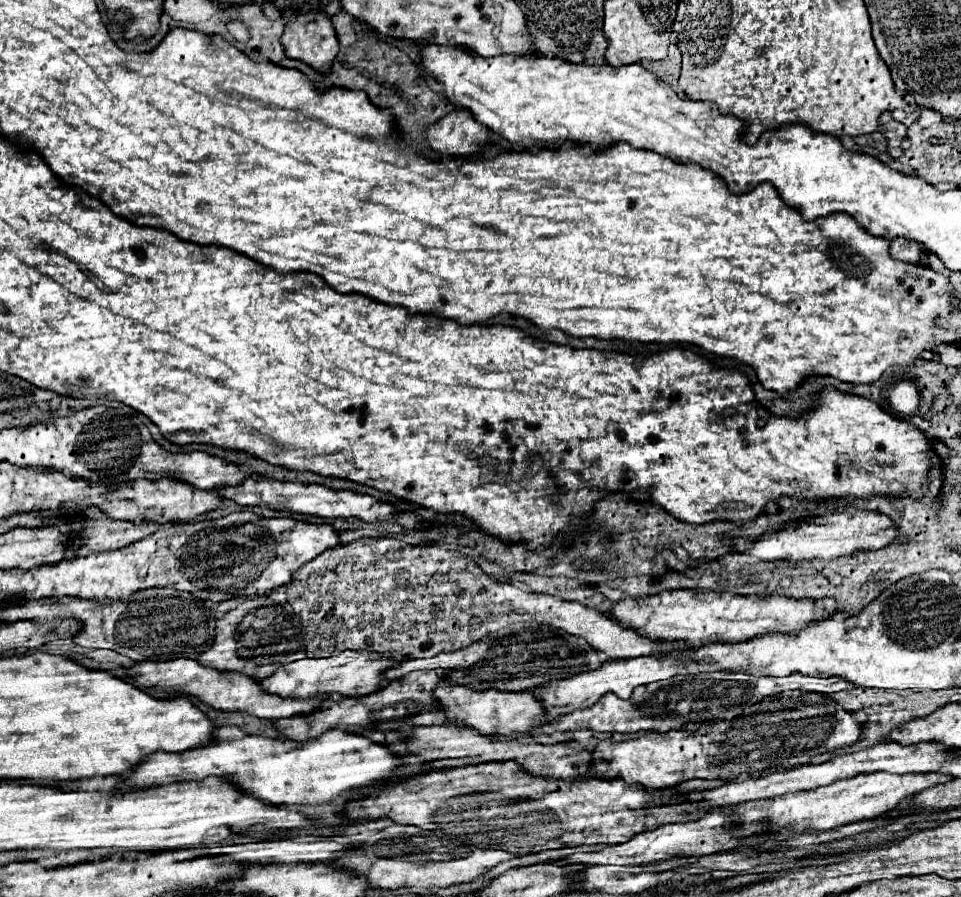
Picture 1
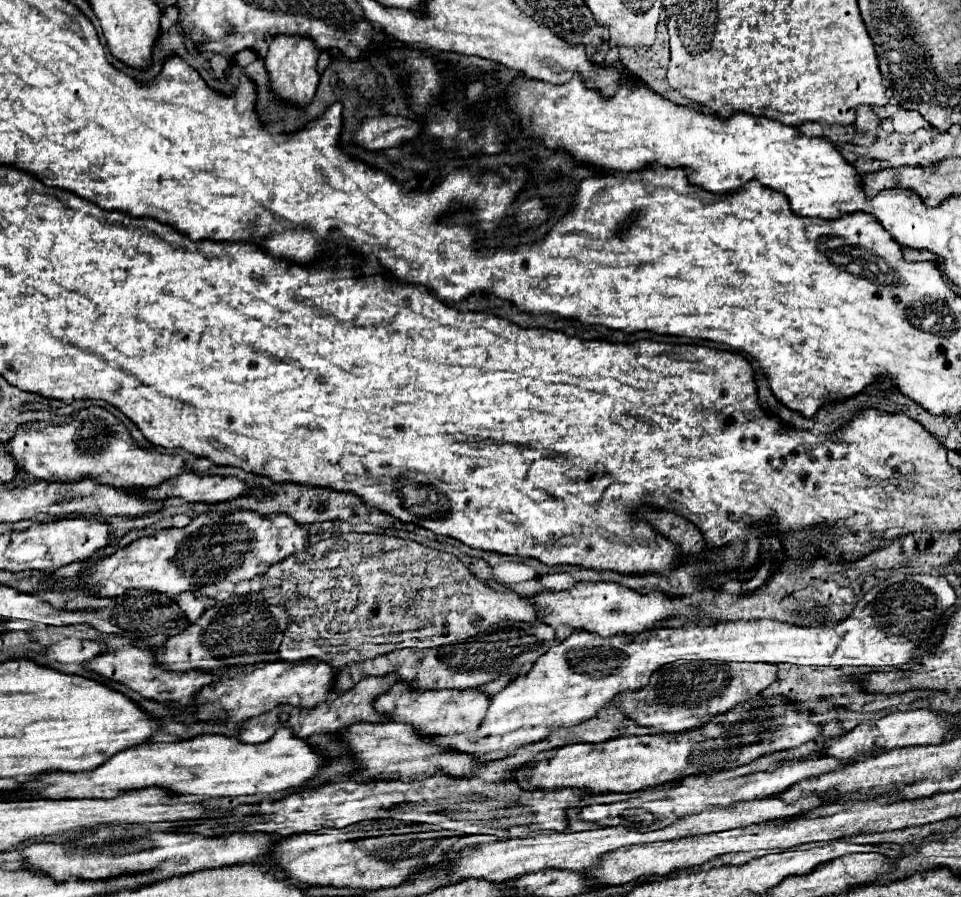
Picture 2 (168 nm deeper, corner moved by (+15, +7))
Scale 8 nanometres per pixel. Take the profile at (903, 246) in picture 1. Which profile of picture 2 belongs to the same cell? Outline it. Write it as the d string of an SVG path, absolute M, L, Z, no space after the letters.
M902 247L904 251L904 261L936 261L938 257L926 249L912 249L912 247Z

